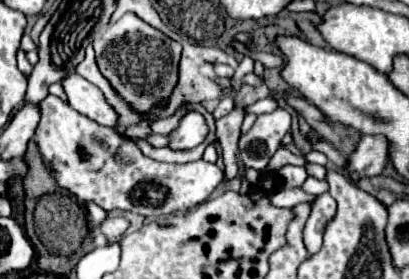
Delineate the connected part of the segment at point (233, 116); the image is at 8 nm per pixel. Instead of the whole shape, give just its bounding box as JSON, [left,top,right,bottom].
[217,108,245,178]

